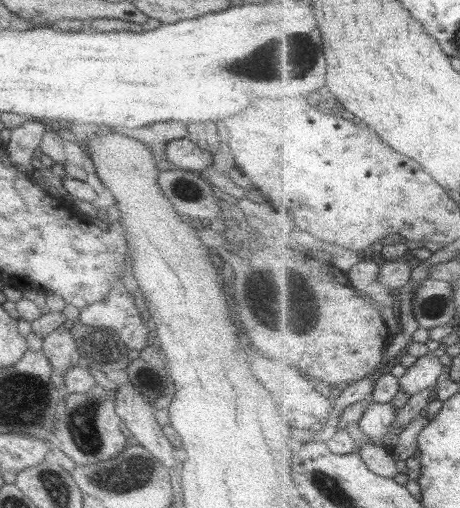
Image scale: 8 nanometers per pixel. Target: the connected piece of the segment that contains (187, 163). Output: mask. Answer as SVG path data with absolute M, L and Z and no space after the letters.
M188 137L166 142L164 154L174 168L194 173L199 173L209 163L213 163L216 157L201 151Z

